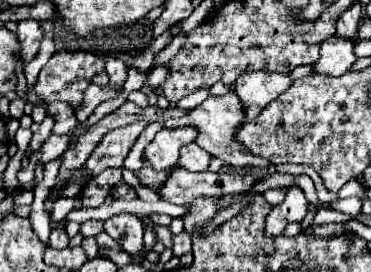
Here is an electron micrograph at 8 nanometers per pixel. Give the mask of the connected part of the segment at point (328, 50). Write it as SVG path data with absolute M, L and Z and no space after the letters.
M330 36L320 44L320 58L312 64L312 70L326 76L342 76L354 64L354 42Z

